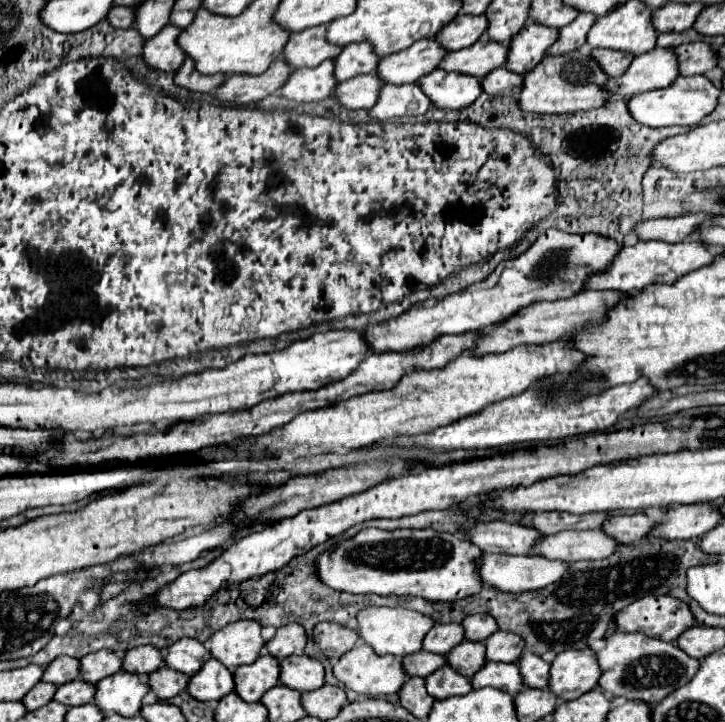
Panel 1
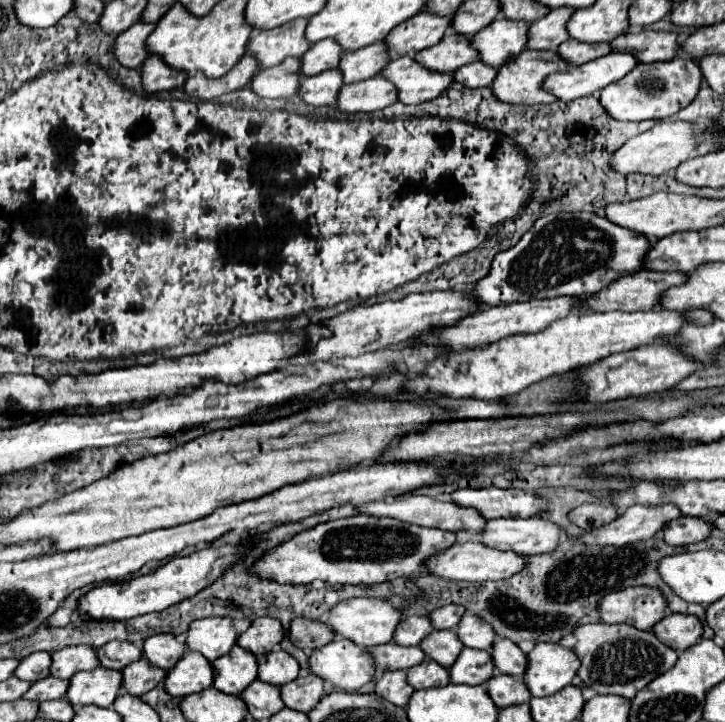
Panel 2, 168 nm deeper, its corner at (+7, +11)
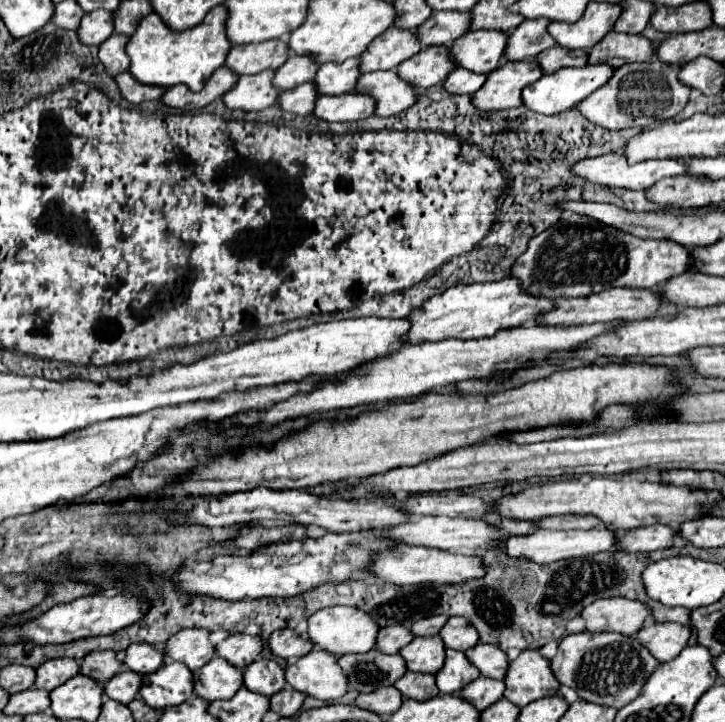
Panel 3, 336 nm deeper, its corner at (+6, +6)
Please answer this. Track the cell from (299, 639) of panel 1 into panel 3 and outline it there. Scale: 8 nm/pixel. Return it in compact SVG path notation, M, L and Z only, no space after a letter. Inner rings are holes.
M245 632L241 634L233 634L227 640L217 644L217 656L225 658L227 662L231 662L233 666L245 668L251 662L255 662L255 658L261 654L263 650L263 642L261 636L249 636Z

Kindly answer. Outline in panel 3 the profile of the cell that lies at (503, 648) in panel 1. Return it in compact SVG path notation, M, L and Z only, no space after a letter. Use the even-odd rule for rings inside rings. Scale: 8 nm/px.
M453 616L447 620L447 624L441 628L439 636L443 638L447 648L453 650L471 650L473 646L479 644L479 634L475 630L475 626L471 626L465 618L461 616Z

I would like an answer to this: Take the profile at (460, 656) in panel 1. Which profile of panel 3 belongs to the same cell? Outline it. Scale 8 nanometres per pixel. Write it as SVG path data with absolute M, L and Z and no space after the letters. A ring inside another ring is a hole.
M439 636L415 638L401 650L401 656L405 658L409 670L437 674L441 666L445 666L445 644Z

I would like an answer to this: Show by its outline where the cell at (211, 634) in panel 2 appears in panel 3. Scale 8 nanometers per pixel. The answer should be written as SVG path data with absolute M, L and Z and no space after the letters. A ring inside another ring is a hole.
M187 628L177 632L167 642L167 658L183 662L191 672L197 672L215 656L215 646L209 642L209 634L209 630L201 628Z

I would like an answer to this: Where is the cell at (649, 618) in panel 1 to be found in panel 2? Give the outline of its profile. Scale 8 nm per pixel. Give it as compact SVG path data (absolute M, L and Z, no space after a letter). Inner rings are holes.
M628 587L608 593L598 603L598 615L604 623L626 623L636 629L652 629L664 617L666 601L658 589Z

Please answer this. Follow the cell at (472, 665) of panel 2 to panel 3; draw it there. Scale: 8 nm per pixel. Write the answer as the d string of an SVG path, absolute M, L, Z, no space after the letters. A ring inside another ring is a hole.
M447 650L445 666L435 676L437 676L437 688L441 694L457 694L469 682L477 680L481 672L465 658L463 652Z

